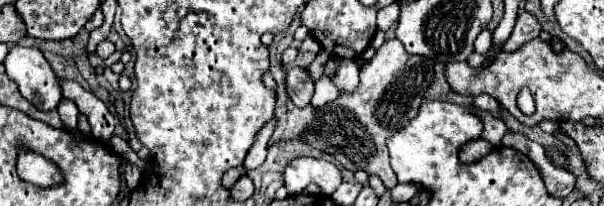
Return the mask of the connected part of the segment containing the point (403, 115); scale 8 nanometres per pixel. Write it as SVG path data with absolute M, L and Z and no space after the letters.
M388 40L360 70L360 84L354 94L342 94L334 102L322 106L316 118L308 124L304 138L318 150L334 154L344 168L378 176L390 190L398 184L390 166L386 140L398 130L406 128L412 118L418 116L418 108L424 100L424 80L428 86L434 80L434 60L426 56L412 56L404 50L400 40Z

